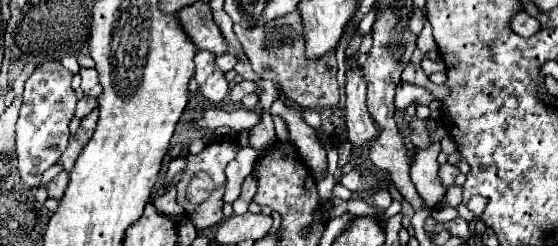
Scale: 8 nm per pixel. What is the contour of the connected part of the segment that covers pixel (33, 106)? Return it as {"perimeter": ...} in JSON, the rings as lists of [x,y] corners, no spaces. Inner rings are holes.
{"perimeter":[[[43,62],[25,82],[21,114],[17,120],[17,158],[21,180],[29,188],[37,188],[41,184],[41,174],[53,166],[69,140],[69,122],[75,114],[75,92],[71,88],[73,74],[65,70],[59,62]]]}

